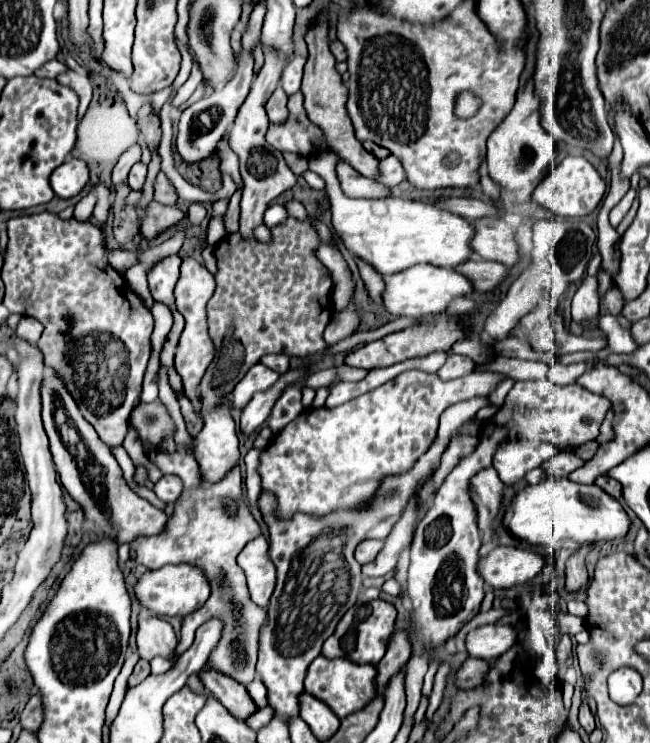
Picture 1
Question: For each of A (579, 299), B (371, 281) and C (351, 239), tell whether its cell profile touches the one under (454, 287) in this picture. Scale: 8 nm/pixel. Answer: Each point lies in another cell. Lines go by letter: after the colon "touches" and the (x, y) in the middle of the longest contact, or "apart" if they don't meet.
A: apart
B: touches (382, 290)
C: touches (419, 263)

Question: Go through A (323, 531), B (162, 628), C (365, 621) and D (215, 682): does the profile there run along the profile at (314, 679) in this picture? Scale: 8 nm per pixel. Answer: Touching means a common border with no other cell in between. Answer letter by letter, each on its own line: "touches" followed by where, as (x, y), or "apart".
A: touches (307, 669)
B: apart
C: touches (348, 659)
D: apart

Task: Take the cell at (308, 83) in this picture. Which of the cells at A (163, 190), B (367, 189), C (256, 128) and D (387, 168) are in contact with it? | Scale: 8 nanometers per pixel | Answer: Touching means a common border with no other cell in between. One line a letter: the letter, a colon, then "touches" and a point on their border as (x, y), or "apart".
A: apart
B: touches (354, 168)
C: apart
D: touches (376, 170)

